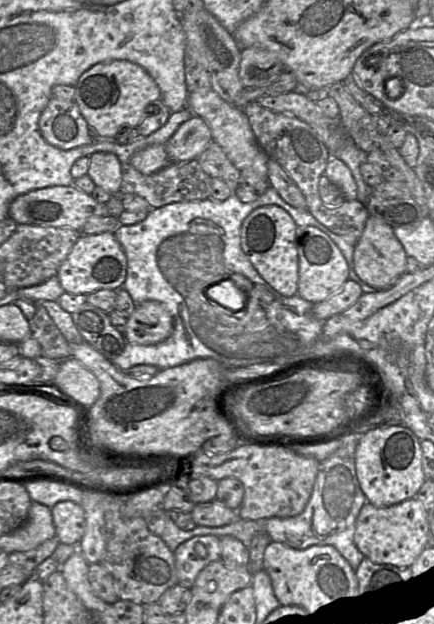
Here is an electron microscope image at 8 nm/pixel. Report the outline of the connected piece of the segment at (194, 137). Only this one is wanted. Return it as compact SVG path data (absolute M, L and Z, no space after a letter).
M192 116L182 123L165 143L170 163L196 159L213 141L209 125L200 117Z

